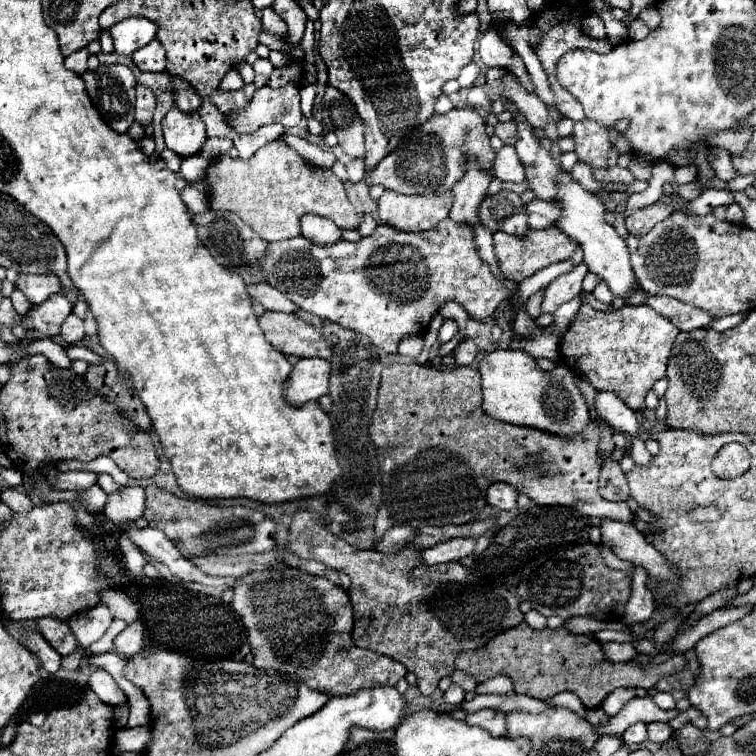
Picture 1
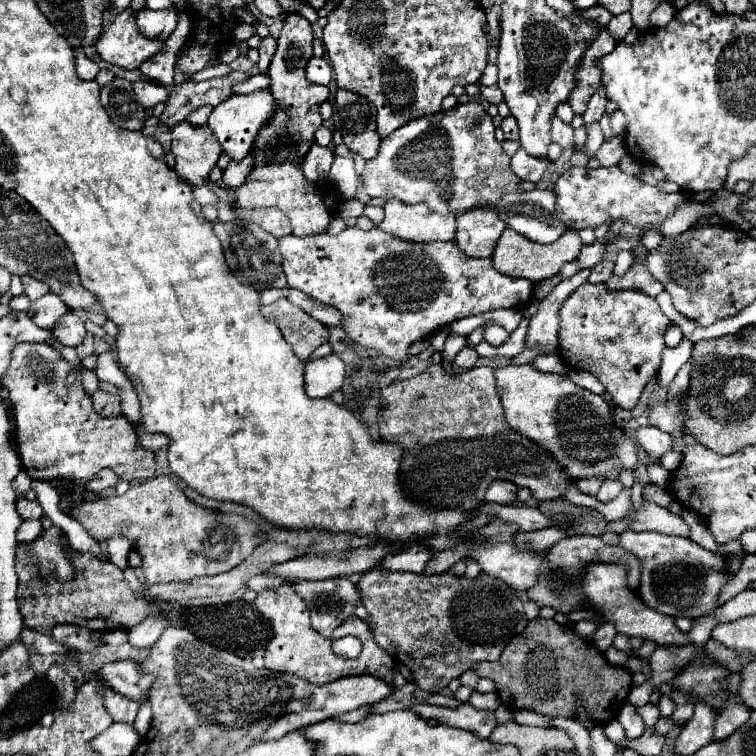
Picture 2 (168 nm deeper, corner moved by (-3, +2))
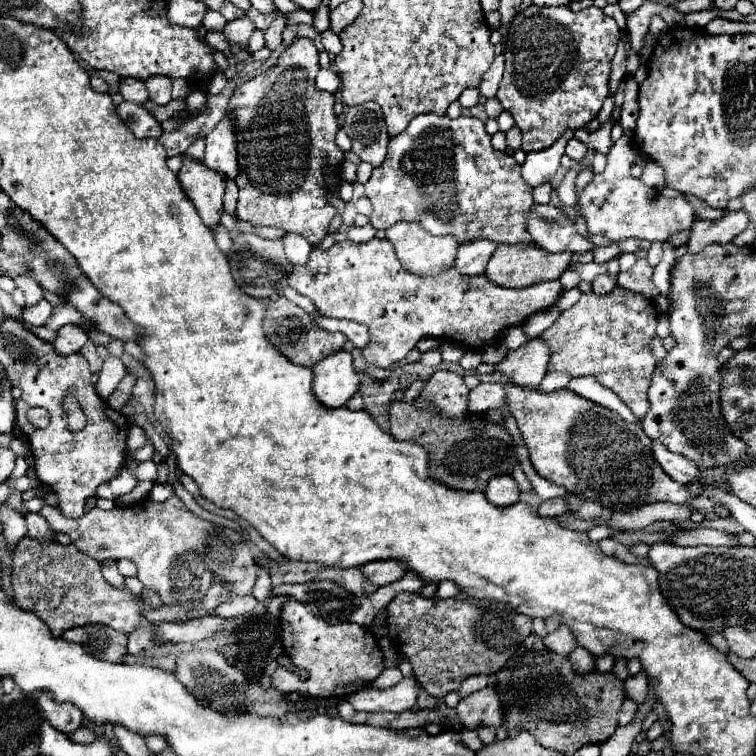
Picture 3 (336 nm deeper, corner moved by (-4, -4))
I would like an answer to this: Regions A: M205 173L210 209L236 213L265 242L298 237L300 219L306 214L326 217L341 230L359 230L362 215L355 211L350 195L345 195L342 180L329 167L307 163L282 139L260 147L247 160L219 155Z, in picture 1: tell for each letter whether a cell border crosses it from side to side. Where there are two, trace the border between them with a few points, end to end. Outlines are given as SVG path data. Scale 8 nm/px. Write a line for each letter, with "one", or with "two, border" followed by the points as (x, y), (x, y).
A: one

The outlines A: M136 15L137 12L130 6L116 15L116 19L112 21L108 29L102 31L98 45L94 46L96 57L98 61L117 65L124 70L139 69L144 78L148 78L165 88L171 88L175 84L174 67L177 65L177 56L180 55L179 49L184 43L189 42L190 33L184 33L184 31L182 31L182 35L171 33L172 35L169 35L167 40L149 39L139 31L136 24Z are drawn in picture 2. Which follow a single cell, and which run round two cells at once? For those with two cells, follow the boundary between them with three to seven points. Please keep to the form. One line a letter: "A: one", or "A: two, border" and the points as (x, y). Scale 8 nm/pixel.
A: two, border (165, 40), (163, 49), (147, 58), (139, 68)

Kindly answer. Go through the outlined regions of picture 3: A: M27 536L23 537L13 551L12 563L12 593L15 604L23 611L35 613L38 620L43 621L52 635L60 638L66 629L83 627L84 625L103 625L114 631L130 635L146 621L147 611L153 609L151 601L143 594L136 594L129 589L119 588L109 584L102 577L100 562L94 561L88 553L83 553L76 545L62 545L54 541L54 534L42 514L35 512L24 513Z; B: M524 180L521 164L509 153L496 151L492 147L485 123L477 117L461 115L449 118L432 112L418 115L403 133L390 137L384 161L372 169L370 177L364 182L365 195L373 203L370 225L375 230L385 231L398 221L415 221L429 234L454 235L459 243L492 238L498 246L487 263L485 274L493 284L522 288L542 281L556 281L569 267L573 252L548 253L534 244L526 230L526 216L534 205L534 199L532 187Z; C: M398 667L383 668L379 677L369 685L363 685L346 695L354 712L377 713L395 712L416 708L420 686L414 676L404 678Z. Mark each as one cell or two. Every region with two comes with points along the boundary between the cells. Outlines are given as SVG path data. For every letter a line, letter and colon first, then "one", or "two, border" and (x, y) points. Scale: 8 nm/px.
A: two, border (27, 536), (33, 536), (40, 541), (53, 540)
B: two, border (498, 244), (513, 244), (517, 242), (533, 244)
C: two, border (403, 677), (393, 686), (386, 688), (378, 688), (370, 684)

